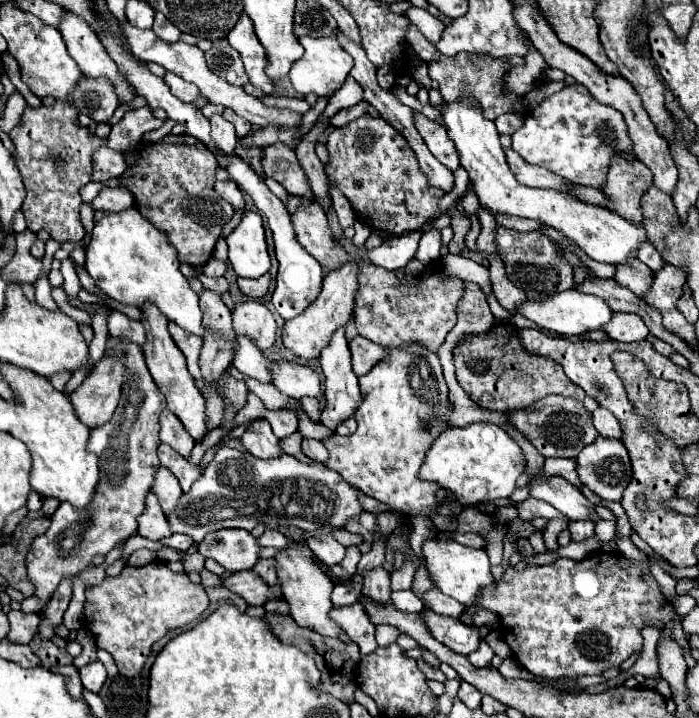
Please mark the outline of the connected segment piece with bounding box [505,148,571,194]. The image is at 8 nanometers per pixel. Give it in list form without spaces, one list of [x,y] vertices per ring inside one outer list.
[[[511,148],[505,150],[505,156],[507,156],[509,168],[511,168],[511,172],[515,174],[515,178],[517,178],[519,184],[525,184],[525,186],[531,186],[531,188],[559,190],[561,194],[571,194],[571,192],[569,192],[571,184],[569,184],[567,180],[561,180],[561,176],[555,176],[553,172],[549,172],[549,170],[545,170],[545,168],[527,164],[527,162],[525,162],[517,152],[513,152]]]

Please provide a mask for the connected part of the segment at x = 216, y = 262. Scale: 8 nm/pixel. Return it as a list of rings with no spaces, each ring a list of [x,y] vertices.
[[[213,256],[213,258],[203,266],[205,276],[223,276],[223,274],[225,274],[225,270],[227,270],[227,264],[225,264],[223,260],[215,258],[215,256]]]

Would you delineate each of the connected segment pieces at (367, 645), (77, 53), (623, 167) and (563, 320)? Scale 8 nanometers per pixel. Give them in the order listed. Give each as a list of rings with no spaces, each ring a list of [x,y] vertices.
[[[359,602],[343,608],[333,608],[329,616],[349,634],[349,638],[361,648],[361,656],[375,652],[375,624],[369,620],[367,612],[361,608]]]
[[[67,12],[67,16],[59,24],[59,30],[67,44],[69,56],[77,62],[79,70],[85,76],[109,78],[121,106],[127,106],[135,100],[135,92],[131,84],[121,76],[121,70],[105,52],[105,46],[101,44],[99,36],[81,18]]]
[[[617,158],[611,162],[607,184],[603,188],[611,200],[607,208],[627,220],[639,222],[643,220],[639,200],[649,188],[651,172],[649,168],[645,168],[645,164],[641,164],[639,160]]]
[[[575,288],[559,292],[557,296],[551,296],[543,302],[527,300],[527,302],[523,302],[523,306],[519,306],[519,314],[529,318],[531,322],[535,322],[539,328],[547,328],[547,330],[561,332],[561,334],[567,334],[567,336],[585,334],[589,330],[601,330],[613,318],[613,310],[609,308],[609,304],[603,298],[593,296],[593,294],[577,292]]]

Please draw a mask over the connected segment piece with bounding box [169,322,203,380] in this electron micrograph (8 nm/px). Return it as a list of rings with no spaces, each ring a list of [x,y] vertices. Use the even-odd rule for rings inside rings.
[[[169,322],[169,332],[171,332],[171,338],[175,340],[177,348],[183,352],[183,356],[187,358],[187,368],[191,372],[191,376],[195,380],[203,380],[201,376],[201,368],[199,368],[199,354],[201,354],[201,338],[199,336],[193,336],[185,330],[181,330],[177,324]]]

